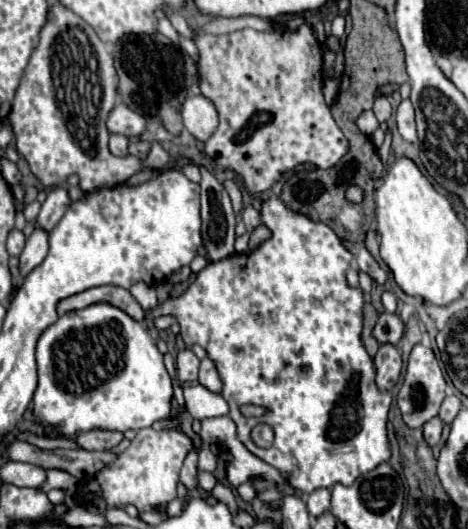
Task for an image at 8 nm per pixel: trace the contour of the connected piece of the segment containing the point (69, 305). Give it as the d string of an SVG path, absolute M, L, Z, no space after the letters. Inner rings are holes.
M92 287L88 291L82 291L80 295L70 295L68 299L62 299L56 305L56 311L58 311L58 315L64 315L66 311L84 309L86 305L92 305L98 301L106 301L106 303L120 307L136 321L144 319L144 309L138 305L138 301L132 297L132 293L128 289L122 289L122 287Z

